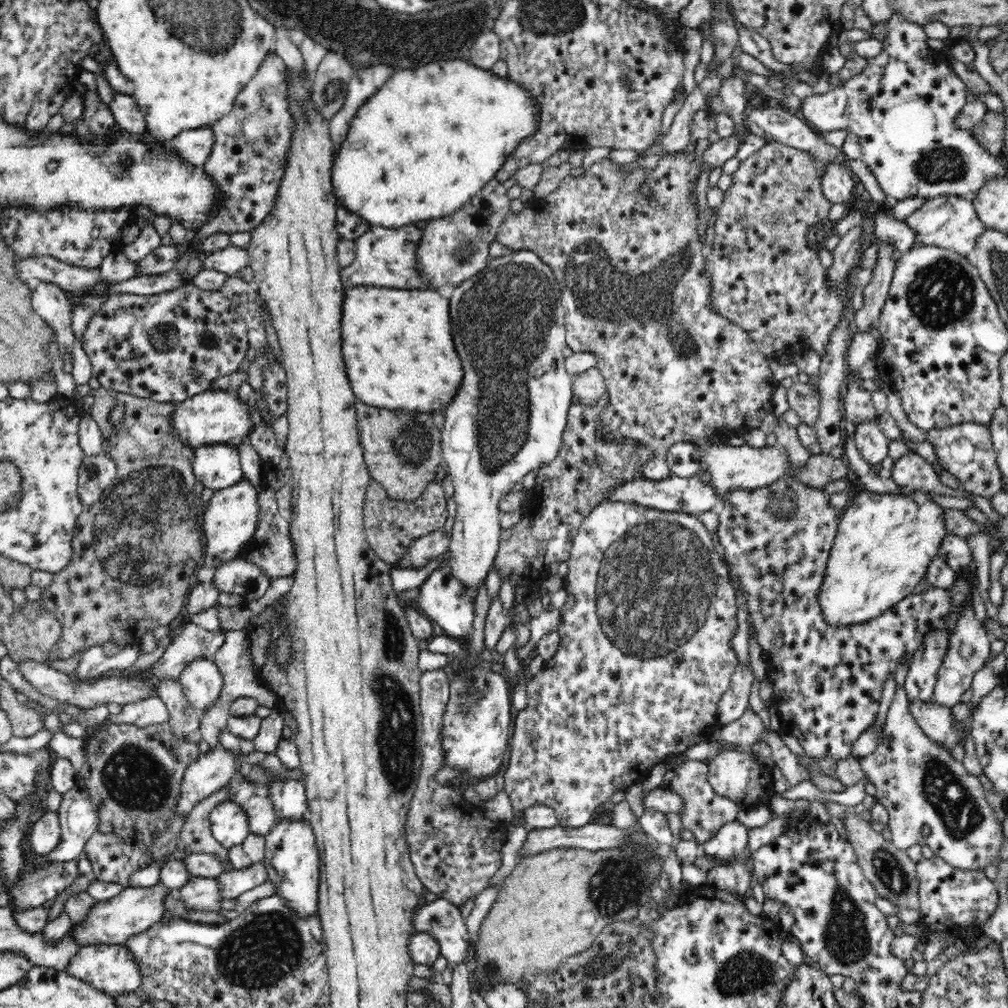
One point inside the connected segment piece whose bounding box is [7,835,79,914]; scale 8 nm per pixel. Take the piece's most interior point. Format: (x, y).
(36, 883)

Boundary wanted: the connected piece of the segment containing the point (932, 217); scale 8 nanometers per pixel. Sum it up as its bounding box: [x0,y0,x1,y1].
[904,194,985,257]

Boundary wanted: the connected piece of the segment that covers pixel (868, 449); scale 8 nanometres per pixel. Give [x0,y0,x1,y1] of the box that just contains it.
[853,421,888,466]

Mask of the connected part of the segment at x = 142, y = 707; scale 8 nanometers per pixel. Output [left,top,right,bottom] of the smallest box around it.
[86,696,168,737]

